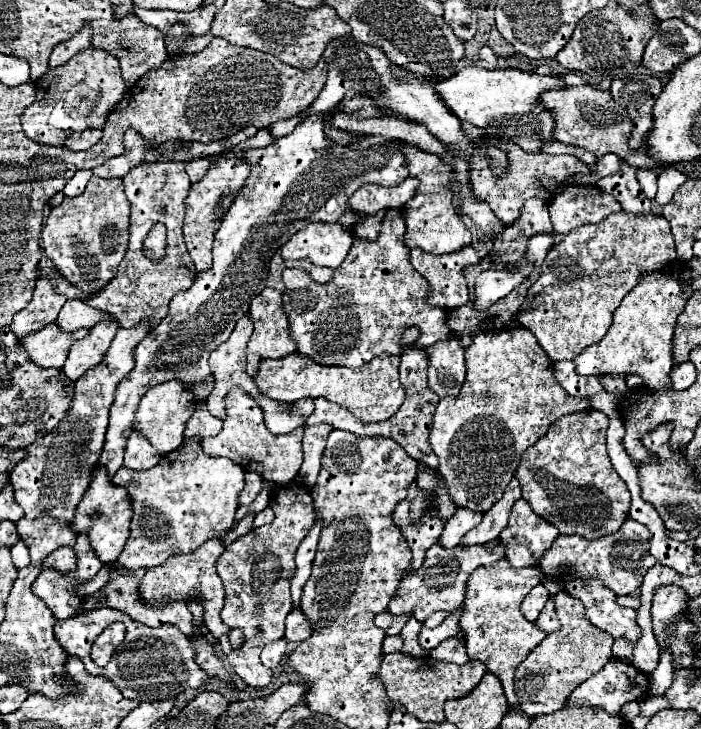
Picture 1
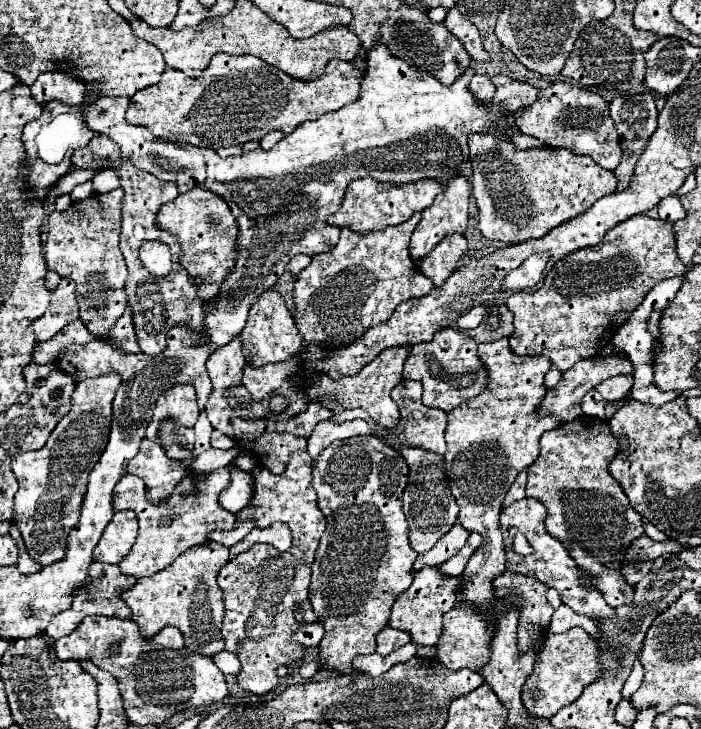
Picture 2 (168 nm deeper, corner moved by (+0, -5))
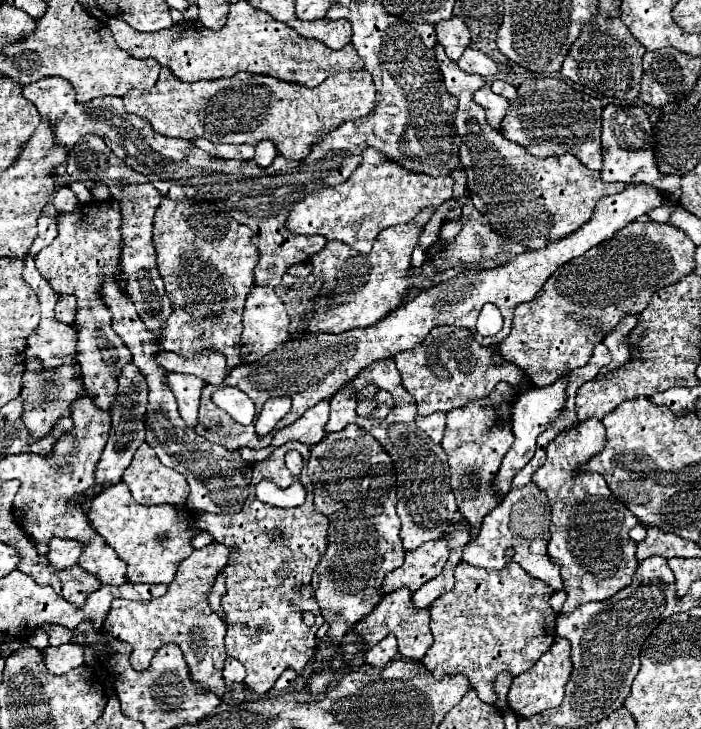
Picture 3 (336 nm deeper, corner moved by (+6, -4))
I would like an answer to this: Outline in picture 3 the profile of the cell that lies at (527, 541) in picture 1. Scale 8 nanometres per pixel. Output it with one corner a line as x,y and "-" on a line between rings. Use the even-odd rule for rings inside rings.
534,482
520,488
512,488
508,496
500,502
500,506
496,506
492,512
484,516
480,534
464,546
462,560
472,566
500,570
506,566
506,548
514,548
514,562
518,562
530,576
542,580
550,588
562,590
564,586
560,578
560,568
552,564
546,552
546,540
550,538
550,518
550,502

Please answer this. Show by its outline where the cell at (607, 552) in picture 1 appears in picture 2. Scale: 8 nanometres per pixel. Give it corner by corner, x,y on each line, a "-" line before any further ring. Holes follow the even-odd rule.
642,535
638,539
634,539
634,543
630,543
630,547
626,549
624,555
624,563
622,563
622,577
630,583
636,585
652,567
654,559
664,555
664,553
680,553
684,547
678,541
652,541
650,537

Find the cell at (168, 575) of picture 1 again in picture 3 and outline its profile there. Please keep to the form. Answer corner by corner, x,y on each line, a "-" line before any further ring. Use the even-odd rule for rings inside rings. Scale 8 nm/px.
208,544
194,550
178,566
176,578
162,598
148,602
114,600
112,608
104,620
104,630
114,638
132,644
130,663
135,670
142,671
150,666
152,657
160,644
178,644
186,656
190,678
198,678
198,688
202,692
214,692
218,698
224,696
226,684
222,678
224,660
228,658
224,648
226,624
210,610
208,594
212,590
216,574
228,564
230,550
224,544

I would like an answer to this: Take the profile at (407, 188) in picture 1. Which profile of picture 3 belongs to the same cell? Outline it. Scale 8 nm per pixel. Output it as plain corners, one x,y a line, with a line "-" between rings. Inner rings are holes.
368,148
364,150
358,168
344,184
320,188
320,192
314,192
304,200
296,202
288,214
286,226
292,234
318,234
326,240
340,240
350,248
366,254
368,250
372,250
376,236
384,228
390,228
394,224
406,224
420,210
436,208
450,200
452,184
454,180
450,176
432,178
424,174
414,174
396,166
396,162
392,162
386,154

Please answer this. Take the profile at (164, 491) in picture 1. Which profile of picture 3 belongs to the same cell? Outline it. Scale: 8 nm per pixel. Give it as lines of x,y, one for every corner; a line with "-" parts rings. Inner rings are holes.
118,482
108,486
108,490
102,490
94,498
88,518
92,528
128,564
130,582
170,584
178,570
178,564
192,552
190,538
198,534
194,518
190,514
180,516
178,510
170,504
166,504
164,508
136,508
136,500
130,496
126,482
-
162,536
166,536
168,540
160,542
158,538

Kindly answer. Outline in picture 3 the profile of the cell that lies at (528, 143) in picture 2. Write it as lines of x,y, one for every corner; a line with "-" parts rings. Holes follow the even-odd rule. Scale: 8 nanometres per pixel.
484,84
480,90
476,90
474,100
478,100
478,104
486,110
486,122
492,128
500,126
506,110
508,110
508,100
502,98
502,96
498,96
498,94
494,94
490,90
490,84

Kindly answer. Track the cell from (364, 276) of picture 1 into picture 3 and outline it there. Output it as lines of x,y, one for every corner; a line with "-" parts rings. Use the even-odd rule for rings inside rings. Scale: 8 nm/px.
422,210
412,222
396,224
378,234
372,252
360,254
342,242
326,242
326,246
312,256
312,274
324,276
324,296
318,298
318,310
308,322
310,332
346,332
352,328
366,328
382,320
388,312
396,310
408,290
410,254
418,246
424,226
436,210

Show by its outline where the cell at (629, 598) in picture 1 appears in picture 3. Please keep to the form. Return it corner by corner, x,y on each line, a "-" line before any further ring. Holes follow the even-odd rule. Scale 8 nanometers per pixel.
588,418
586,422
576,424
572,430
562,432
548,446
548,458
546,458
544,466
540,466
532,476
532,482
536,482
546,492
546,496
552,504
552,524
550,524
552,540
548,542
548,554
550,554
552,562
556,562
560,566
564,590
568,594
566,604
564,604
564,614
572,612
580,604
610,598
612,594
616,594
618,590
622,590
624,586
630,584
634,570
638,566
636,542
632,542
628,536
628,532
638,524
638,518
632,512
628,512
628,508
618,498
614,498
614,494
610,492
610,488
606,486
606,482
600,474
576,476
576,468
580,464
588,462
588,458
592,458
594,454
598,454
604,448
604,436
606,436
604,424
598,418

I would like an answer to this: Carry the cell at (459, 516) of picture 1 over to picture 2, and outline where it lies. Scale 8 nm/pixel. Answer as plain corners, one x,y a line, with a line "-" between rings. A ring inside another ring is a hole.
456,523
430,551
416,557
414,571
422,569
424,565
442,565
446,559
450,559
452,555
456,555
464,547
464,543
468,541
468,535
470,533
462,525

